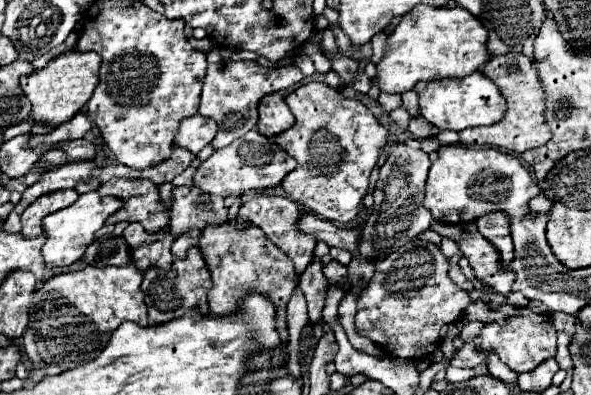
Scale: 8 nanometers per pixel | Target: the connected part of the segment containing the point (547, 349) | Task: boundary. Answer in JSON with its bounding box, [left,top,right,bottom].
[451,307,557,372]

